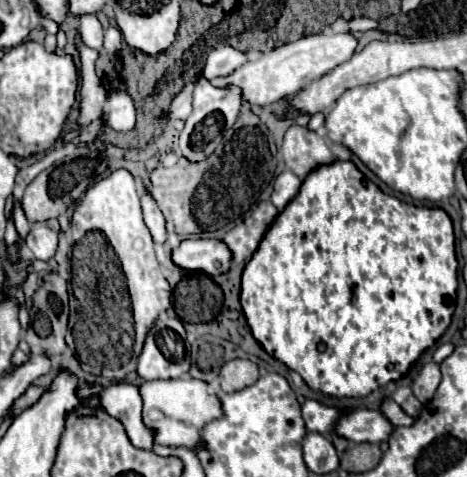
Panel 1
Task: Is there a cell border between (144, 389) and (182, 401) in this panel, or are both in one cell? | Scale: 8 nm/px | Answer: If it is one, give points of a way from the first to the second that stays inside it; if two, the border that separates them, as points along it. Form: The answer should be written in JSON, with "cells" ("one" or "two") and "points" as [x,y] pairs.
{"cells":"one","points":[[163,393]]}

